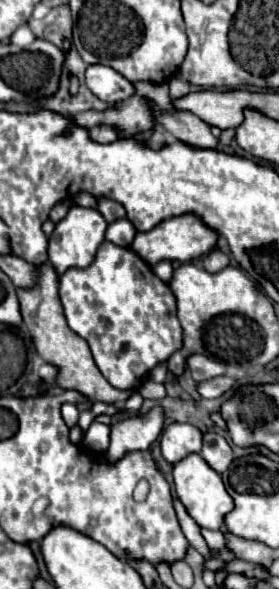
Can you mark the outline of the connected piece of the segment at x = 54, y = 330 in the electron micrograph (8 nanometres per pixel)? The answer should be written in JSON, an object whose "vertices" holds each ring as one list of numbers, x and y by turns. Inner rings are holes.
{"vertices":[[49,264,37,266,37,284,35,286,17,288,17,298,19,298,19,304,21,304,23,324,27,326,29,334,33,336,33,342,35,342,35,348,37,348,39,356,45,362,55,364,55,366,61,368,61,372,55,380,55,386,73,388,73,390,79,390,81,394,91,394,91,396,87,396,91,402,101,400,101,402,113,404,113,402,127,400,131,392,121,392,121,390,113,388,101,376,99,368,93,362,93,356,91,356,91,350,89,350,87,342,67,326,67,320,65,320,65,314,63,314,63,308,61,308,61,302,59,302,57,288,59,288,59,276,57,276,57,272,53,272,53,268]]}

